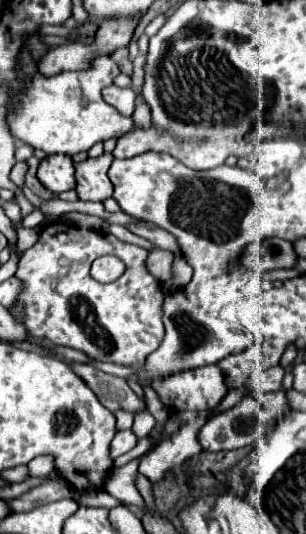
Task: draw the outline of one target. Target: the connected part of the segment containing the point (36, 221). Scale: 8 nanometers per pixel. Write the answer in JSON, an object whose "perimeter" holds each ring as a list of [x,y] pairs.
{"perimeter":[[[34,209],[32,213],[28,213],[28,215],[24,217],[22,225],[24,225],[24,227],[38,227],[38,225],[42,225],[46,219],[50,219],[50,217],[44,215],[40,209]]]}

